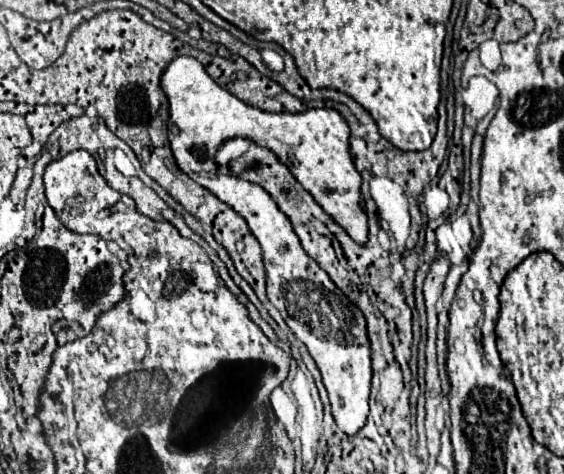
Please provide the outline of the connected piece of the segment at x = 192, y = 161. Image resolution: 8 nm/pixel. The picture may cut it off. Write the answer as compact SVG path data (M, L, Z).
M178 56L168 66L168 70L162 74L162 88L164 88L168 102L170 102L168 136L170 136L170 146L172 146L178 168L184 174L188 174L196 184L204 186L214 196L218 196L222 202L232 206L248 222L252 234L258 238L262 252L264 252L264 266L266 266L266 274L268 274L268 300L280 310L288 328L294 332L294 336L298 340L302 340L306 344L310 356L316 360L316 366L322 372L322 382L324 382L328 396L330 396L330 402L332 402L332 414L334 414L338 428L348 436L356 434L368 420L368 412L370 412L368 396L370 396L370 384L372 384L372 348L370 348L370 340L366 334L366 320L364 320L362 310L356 308L354 304L350 304L348 298L342 294L342 290L318 266L318 262L312 260L302 250L302 244L300 244L288 216L284 212L280 212L280 208L276 206L272 196L266 190L262 190L258 184L238 180L236 176L220 174L218 164L214 162L218 148L228 138L242 136L242 138L256 142L258 146L270 148L280 160L290 164L290 170L296 176L296 180L314 196L314 200L326 210L326 214L330 214L350 234L350 238L354 242L366 244L368 242L368 216L360 204L362 202L362 194L360 194L362 176L358 170L336 170L336 154L350 152L350 148L348 148L350 128L348 128L346 120L336 110L328 110L328 108L308 110L308 112L300 112L300 114L288 114L288 112L276 114L276 112L264 112L260 108L248 106L242 100L238 100L236 96L232 96L228 90L220 88L208 76L204 66L196 58L190 58L190 56Z

